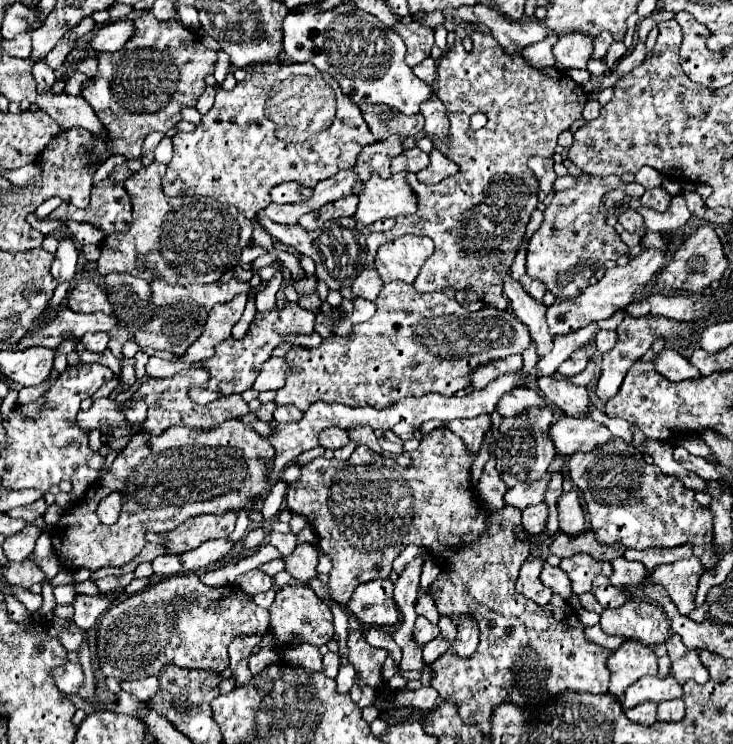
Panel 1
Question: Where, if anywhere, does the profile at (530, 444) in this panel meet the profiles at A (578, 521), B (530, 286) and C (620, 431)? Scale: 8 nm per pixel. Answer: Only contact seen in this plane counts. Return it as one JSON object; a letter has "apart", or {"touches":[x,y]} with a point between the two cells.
{"A":"apart","B":"apart","C":"apart"}

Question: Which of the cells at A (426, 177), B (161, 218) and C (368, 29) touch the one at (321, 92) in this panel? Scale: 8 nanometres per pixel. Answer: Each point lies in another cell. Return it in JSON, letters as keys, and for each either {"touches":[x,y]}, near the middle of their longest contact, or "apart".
{"A":"apart","B":{"touches":[202,197]},"C":{"touches":[328,75]}}

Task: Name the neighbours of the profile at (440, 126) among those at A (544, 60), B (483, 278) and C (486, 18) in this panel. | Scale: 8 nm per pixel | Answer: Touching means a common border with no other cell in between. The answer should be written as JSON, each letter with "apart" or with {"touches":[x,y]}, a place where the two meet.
{"A":"apart","B":{"touches":[446,117]},"C":"apart"}

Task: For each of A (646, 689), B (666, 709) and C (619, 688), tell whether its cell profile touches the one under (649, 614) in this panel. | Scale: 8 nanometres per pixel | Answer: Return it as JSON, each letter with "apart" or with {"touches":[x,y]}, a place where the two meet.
{"A":"apart","B":"apart","C":{"touches":[640,643]}}

